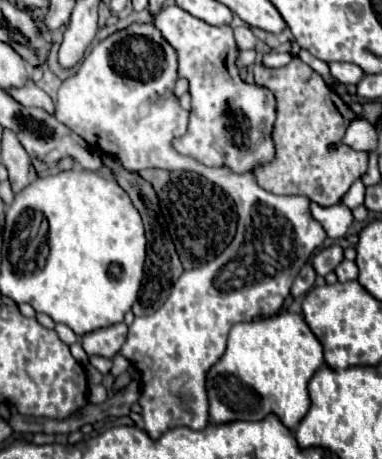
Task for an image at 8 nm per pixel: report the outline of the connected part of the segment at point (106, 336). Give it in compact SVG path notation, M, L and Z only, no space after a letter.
M119 322L109 328L101 328L83 336L83 348L89 356L97 354L103 358L113 358L119 354L123 342L127 338L127 324Z

